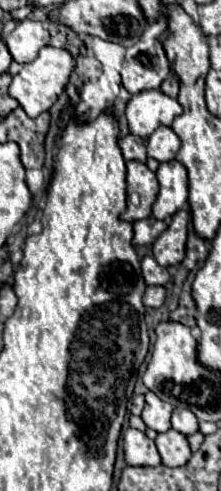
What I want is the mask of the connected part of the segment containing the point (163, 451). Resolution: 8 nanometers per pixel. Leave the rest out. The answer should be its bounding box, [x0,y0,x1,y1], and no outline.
[155,429,191,467]

